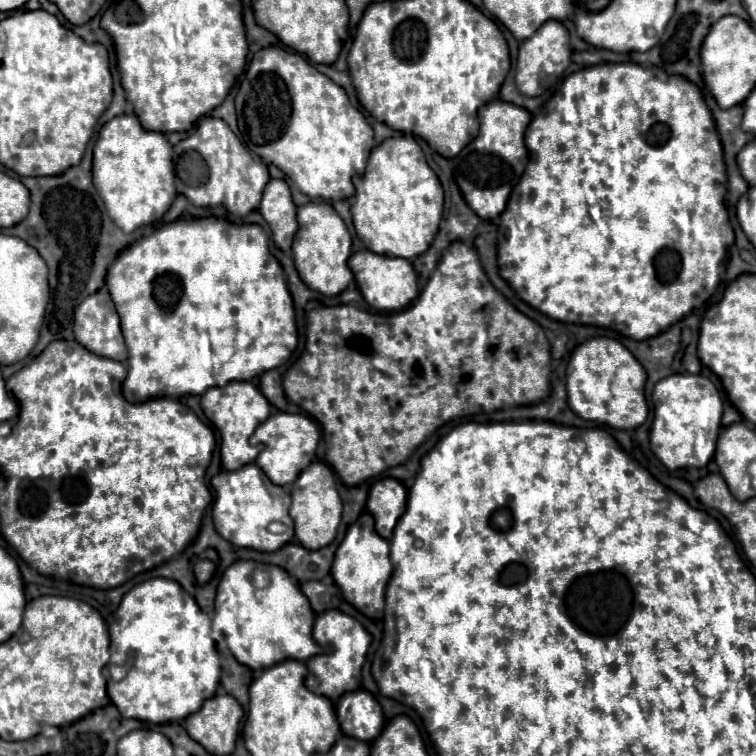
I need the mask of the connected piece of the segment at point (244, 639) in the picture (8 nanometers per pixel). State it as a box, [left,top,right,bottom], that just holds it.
[214,561,318,671]

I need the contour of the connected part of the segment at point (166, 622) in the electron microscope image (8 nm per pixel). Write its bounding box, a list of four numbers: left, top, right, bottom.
[108,577,220,723]

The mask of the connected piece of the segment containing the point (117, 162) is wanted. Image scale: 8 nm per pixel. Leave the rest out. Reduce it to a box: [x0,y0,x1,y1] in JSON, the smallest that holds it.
[92,115,176,233]

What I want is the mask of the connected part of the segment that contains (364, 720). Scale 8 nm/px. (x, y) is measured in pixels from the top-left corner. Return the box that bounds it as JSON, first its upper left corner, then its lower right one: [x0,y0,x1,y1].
[336,689,384,743]

